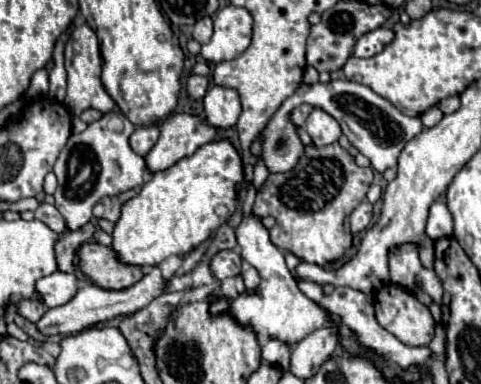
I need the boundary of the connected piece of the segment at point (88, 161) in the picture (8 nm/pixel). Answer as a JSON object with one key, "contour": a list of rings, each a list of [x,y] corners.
{"contour":[[[110,111],[100,121],[90,123],[86,131],[78,135],[70,135],[66,147],[62,149],[54,165],[54,173],[58,177],[54,199],[70,231],[76,231],[90,221],[92,207],[102,197],[114,197],[128,189],[140,187],[144,183],[146,161],[142,155],[130,149],[128,139],[132,131],[134,131],[134,125],[123,113]]]}

